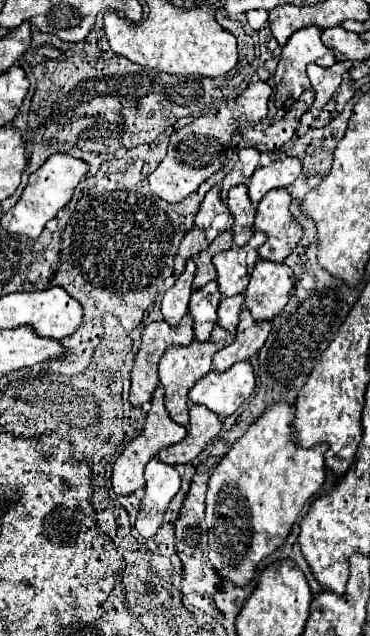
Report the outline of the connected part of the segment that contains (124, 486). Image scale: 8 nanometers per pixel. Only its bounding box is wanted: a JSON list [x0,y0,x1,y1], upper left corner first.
[112,385,186,495]

